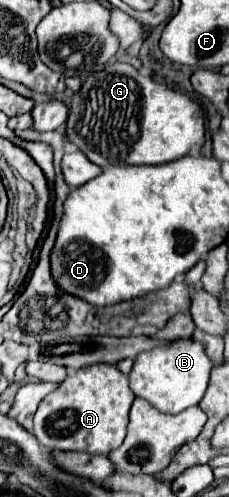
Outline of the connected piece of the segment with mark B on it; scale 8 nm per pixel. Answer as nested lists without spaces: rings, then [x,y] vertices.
[[[187,337],[139,353],[127,377],[129,377],[131,391],[137,397],[147,399],[161,413],[179,413],[201,401],[209,383],[211,369],[213,369],[213,361],[205,353],[205,345],[195,337]]]

